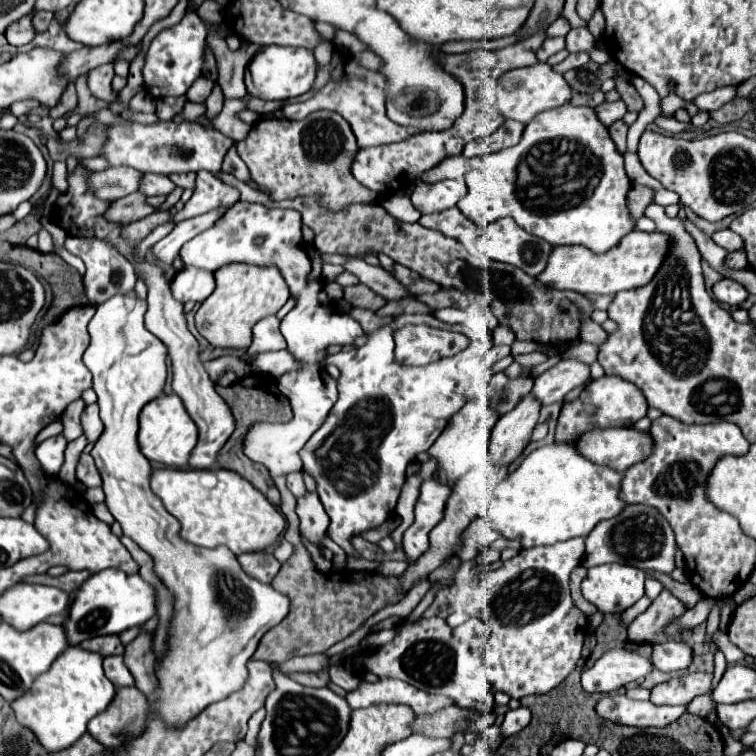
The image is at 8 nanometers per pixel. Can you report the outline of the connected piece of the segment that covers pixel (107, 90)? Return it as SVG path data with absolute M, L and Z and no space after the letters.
M102 65L96 67L88 73L88 87L94 97L102 101L114 102L116 95L112 89L112 77L114 77L114 67L112 65Z

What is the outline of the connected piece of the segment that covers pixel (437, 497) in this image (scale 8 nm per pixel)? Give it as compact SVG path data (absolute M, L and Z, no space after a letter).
M434 479L421 484L418 503L414 507L414 523L402 537L402 547L412 547L412 555L408 555L410 559L418 559L428 549L428 535L442 521L448 497L450 489Z

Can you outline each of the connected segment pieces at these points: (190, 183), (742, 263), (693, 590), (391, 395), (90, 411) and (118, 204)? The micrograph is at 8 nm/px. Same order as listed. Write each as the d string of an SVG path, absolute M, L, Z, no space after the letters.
M174 173L170 179L182 189L194 189L194 185L196 185L196 173L182 173L182 175Z
M738 249L738 251L728 253L726 261L728 261L730 267L736 267L736 269L738 267L748 267L748 259L746 259L746 251L744 249Z
M646 569L646 575L652 575L656 581L662 583L664 589L668 589L672 595L676 595L680 601L684 601L688 607L694 607L704 595L698 587L694 587L692 583L680 583L680 581L674 581L670 575L664 575L664 573L658 573L658 571L652 571L652 569Z
M398 315L394 321L386 323L384 327L366 333L364 347L352 349L352 351L338 351L328 357L326 363L332 363L340 369L338 379L338 391L340 397L332 411L328 413L322 427L306 441L306 445L300 449L300 457L304 463L304 471L308 471L316 479L316 491L318 497L330 517L328 537L334 539L348 557L360 557L352 545L352 537L366 533L370 529L376 529L382 525L388 515L394 511L400 489L404 485L404 471L410 461L416 459L416 453L428 451L430 445L436 441L436 437L444 431L444 425L448 419L460 411L466 403L464 389L466 389L466 377L458 369L460 357L478 357L478 347L468 347L466 351L458 353L456 357L448 357L440 363L432 363L430 367L400 367L394 361L394 341L392 341L392 329L398 329L400 325L412 323L418 315Z
M88 405L80 417L80 423L82 423L82 429L84 429L84 435L86 439L92 443L96 441L96 437L100 435L100 429L102 429L102 421L98 417L98 405Z
M132 193L120 201L114 201L108 211L104 213L104 217L108 221L116 221L116 223L132 223L138 221L142 217L146 217L148 213L152 213L154 207L150 207L146 203L146 197L140 193Z

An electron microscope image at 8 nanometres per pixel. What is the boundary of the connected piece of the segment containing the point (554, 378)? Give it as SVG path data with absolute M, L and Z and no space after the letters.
M560 361L552 369L544 371L538 379L534 379L534 387L530 393L544 407L564 401L566 393L586 383L588 379L590 379L588 365L580 361Z

